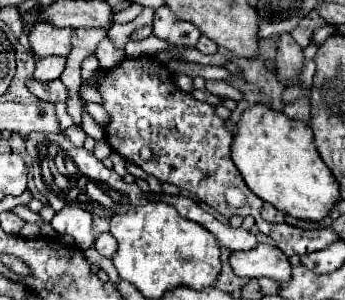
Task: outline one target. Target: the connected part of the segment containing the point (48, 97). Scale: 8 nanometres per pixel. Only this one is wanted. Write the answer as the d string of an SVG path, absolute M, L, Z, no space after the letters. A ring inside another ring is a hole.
M27 80L27 88L29 92L39 98L39 100L45 100L45 102L57 102L57 100L67 100L67 88L63 86L61 80L55 80L55 82L49 82L49 84L43 84L43 82L37 82L37 80Z

